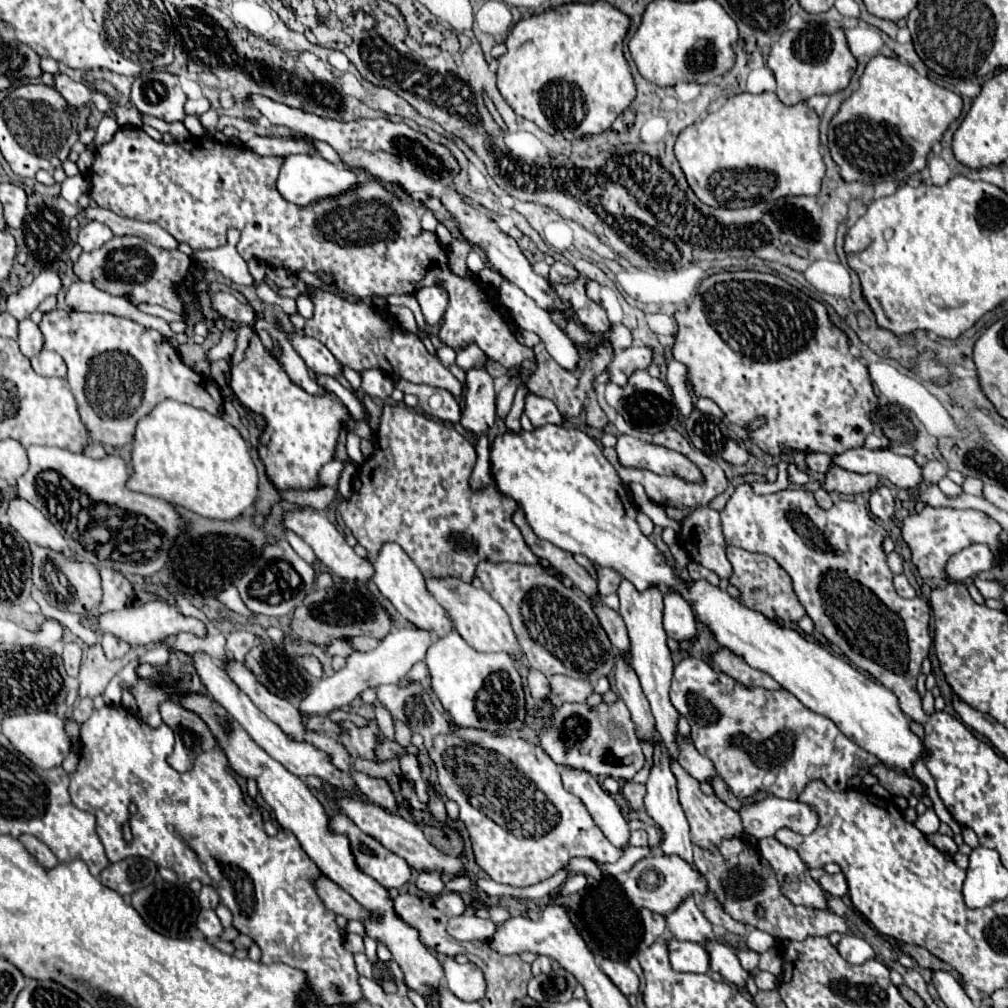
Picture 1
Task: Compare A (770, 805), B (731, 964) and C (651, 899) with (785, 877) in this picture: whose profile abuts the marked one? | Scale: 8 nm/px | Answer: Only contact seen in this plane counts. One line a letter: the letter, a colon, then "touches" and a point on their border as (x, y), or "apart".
A: touches (765, 837)
B: apart
C: apart

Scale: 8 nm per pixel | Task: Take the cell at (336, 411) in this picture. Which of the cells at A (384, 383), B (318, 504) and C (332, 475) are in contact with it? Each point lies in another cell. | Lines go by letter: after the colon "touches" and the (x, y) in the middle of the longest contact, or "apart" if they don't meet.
A: apart
B: touches (300, 490)
C: touches (321, 469)

